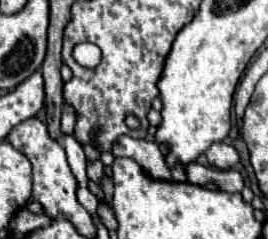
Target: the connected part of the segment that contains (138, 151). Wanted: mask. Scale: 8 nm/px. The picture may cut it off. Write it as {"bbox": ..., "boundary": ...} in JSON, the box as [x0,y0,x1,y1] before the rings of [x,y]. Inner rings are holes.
{"bbox":[111,135,171,181],"boundary":[[[123,135],[115,141],[111,153],[115,157],[129,157],[129,159],[137,161],[157,181],[169,181],[171,179],[171,171],[165,165],[165,157],[163,157],[157,143]]]}

